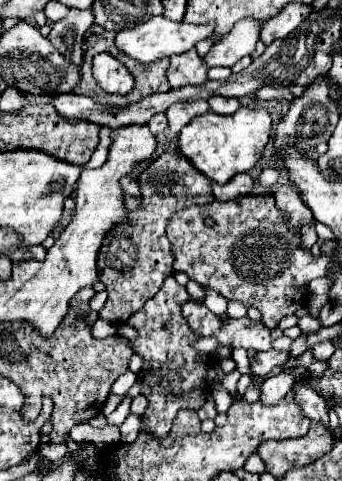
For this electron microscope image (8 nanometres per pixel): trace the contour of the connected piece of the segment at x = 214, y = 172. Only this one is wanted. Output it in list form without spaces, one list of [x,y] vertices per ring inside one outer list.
[[[239,108],[231,116],[219,116],[207,112],[193,118],[181,132],[177,140],[177,152],[185,156],[203,176],[217,184],[229,182],[235,174],[251,170],[263,156],[265,146],[271,136],[271,116],[267,110]]]

